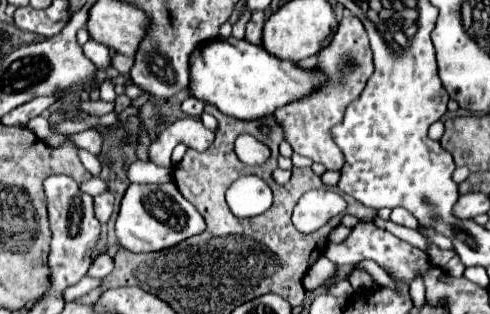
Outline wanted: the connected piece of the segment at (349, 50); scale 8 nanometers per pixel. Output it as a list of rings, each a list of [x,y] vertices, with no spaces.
[[[356,16],[342,18],[330,44],[322,48],[316,54],[316,58],[318,62],[314,68],[320,68],[320,72],[328,76],[330,86],[320,88],[320,92],[312,92],[312,96],[304,96],[304,100],[294,100],[292,104],[286,104],[284,108],[278,108],[274,114],[276,120],[284,126],[286,140],[296,154],[324,164],[326,170],[340,170],[344,164],[344,156],[340,148],[334,144],[330,128],[342,120],[346,106],[360,96],[368,78],[372,76],[372,50],[362,22]]]

